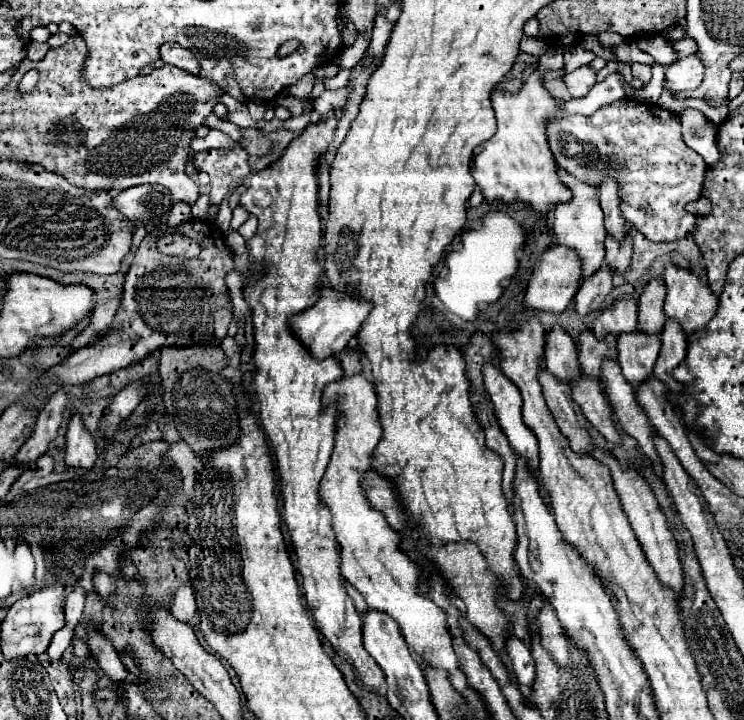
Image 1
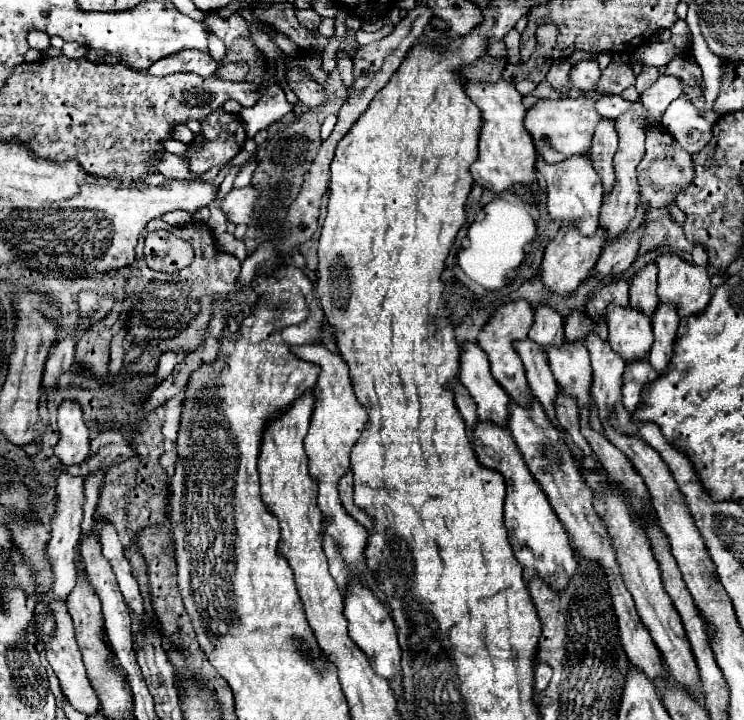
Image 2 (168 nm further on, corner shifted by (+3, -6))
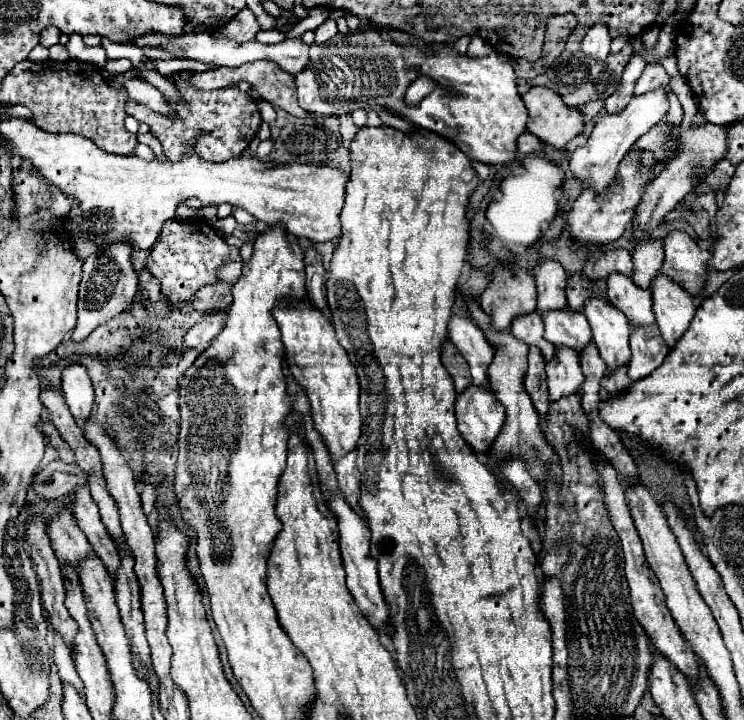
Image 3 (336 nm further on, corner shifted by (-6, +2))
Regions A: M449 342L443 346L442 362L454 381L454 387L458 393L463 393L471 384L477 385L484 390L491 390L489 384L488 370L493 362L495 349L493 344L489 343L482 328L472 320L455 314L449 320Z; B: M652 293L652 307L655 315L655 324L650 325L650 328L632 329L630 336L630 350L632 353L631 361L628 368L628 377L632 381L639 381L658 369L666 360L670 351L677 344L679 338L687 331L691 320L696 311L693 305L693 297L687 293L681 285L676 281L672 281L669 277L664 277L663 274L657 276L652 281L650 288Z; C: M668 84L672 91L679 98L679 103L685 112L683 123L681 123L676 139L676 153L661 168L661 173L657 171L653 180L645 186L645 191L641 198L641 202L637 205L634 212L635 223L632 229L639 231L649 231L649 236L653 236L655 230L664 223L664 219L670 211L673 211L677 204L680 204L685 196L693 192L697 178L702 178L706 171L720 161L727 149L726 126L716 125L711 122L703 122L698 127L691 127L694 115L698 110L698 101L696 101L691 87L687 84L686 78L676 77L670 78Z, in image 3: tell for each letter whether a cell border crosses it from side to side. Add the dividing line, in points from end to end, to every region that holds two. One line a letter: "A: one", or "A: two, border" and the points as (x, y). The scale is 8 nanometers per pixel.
A: two, border (449, 342), (468, 364), (472, 383)
B: two, border (655, 323), (662, 337), (669, 350)
C: one

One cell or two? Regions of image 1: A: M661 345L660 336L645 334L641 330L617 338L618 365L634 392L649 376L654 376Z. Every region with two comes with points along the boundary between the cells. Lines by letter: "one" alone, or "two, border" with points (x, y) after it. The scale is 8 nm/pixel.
A: one

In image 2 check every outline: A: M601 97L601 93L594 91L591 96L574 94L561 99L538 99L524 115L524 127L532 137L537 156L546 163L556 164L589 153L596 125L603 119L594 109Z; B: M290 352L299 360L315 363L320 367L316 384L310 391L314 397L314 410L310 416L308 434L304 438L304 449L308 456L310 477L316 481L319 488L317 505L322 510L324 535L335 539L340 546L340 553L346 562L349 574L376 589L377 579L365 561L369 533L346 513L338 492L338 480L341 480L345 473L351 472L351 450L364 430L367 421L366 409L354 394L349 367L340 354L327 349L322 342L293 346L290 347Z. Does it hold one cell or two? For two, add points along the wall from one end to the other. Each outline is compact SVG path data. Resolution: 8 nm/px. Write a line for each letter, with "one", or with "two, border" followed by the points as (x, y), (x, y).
A: one
B: one

